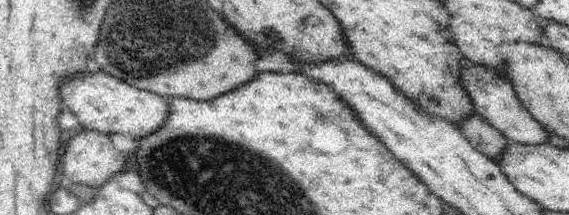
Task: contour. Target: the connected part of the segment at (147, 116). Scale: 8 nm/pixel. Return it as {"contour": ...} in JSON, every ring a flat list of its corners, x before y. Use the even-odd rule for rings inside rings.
{"contour":[[102,70,88,71,64,80,60,85,60,99,77,116,84,129,103,134,114,132,143,138,157,133,168,115,169,99,129,85]]}

